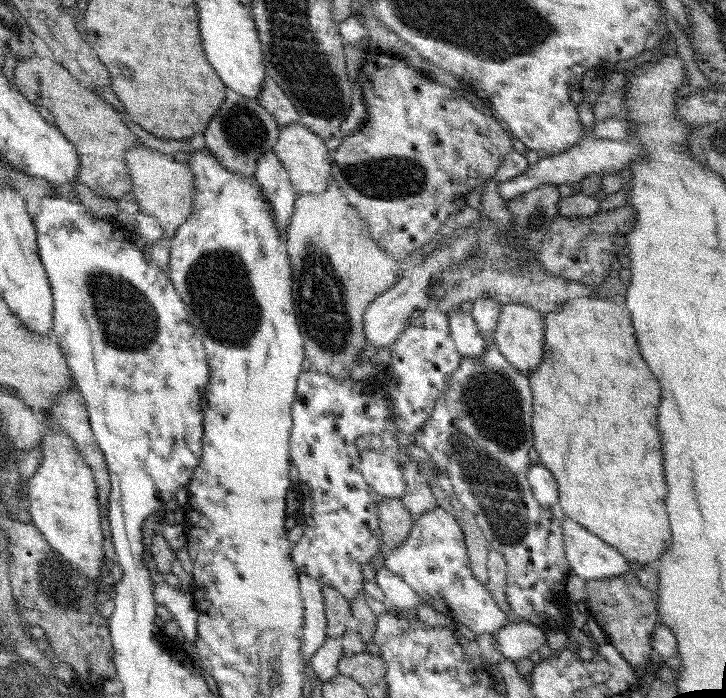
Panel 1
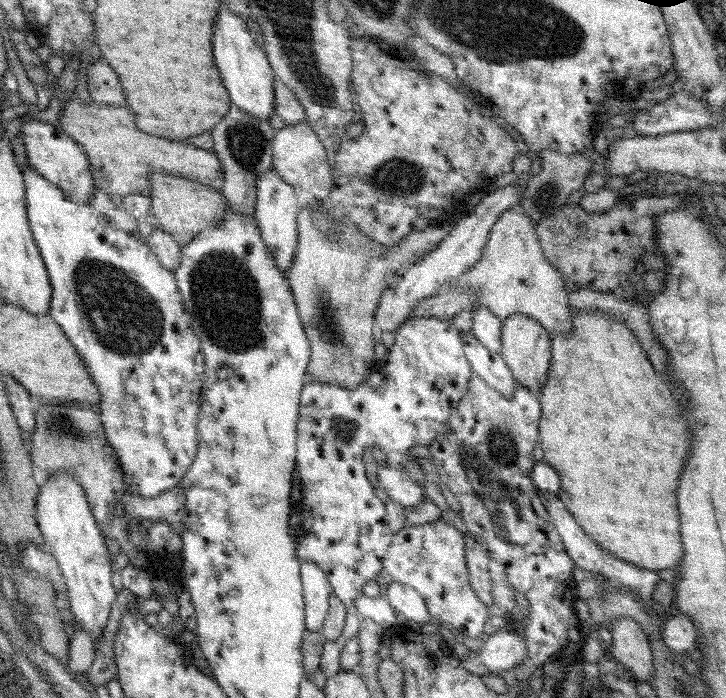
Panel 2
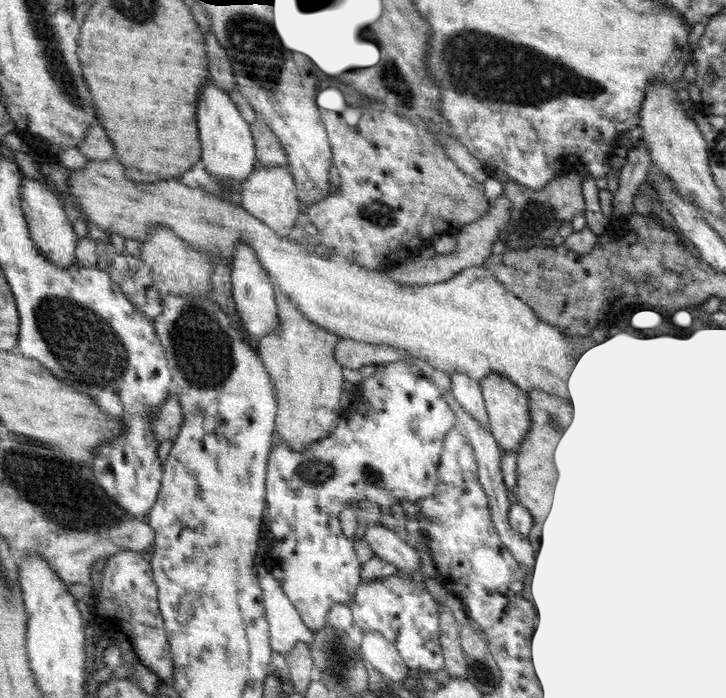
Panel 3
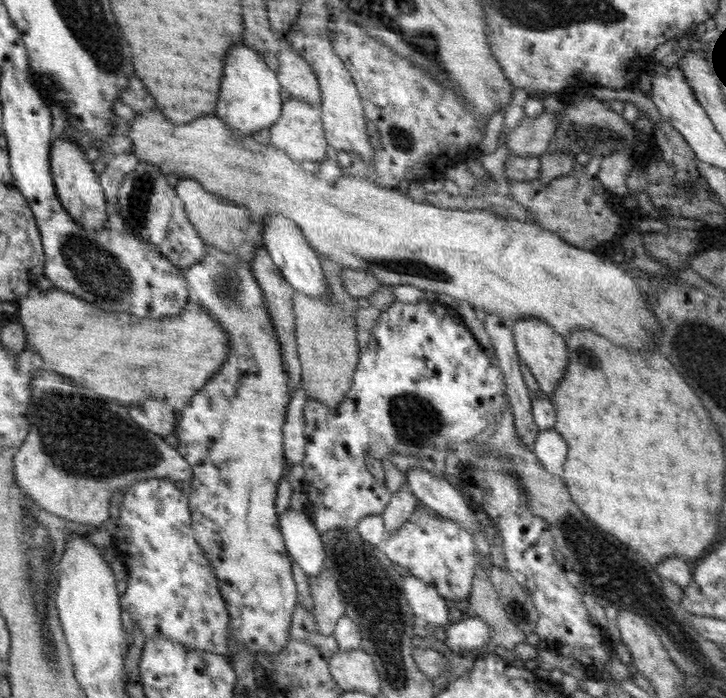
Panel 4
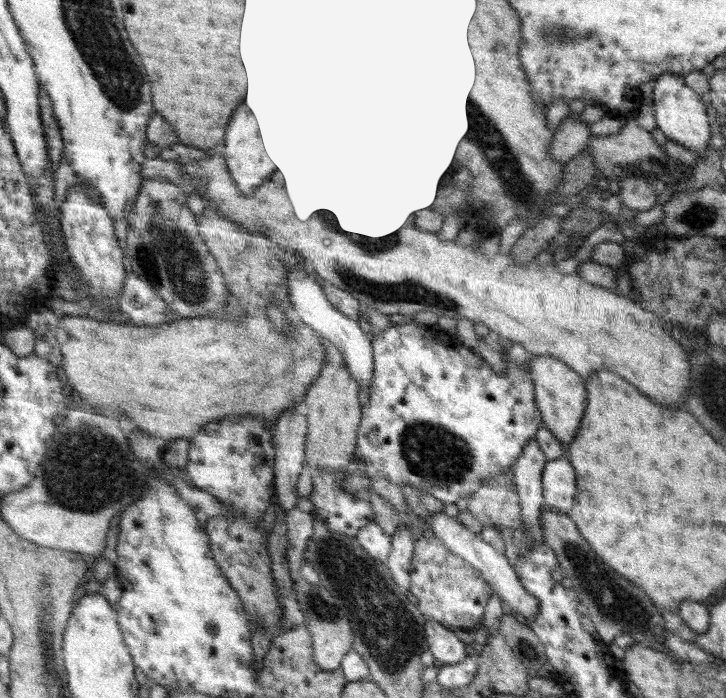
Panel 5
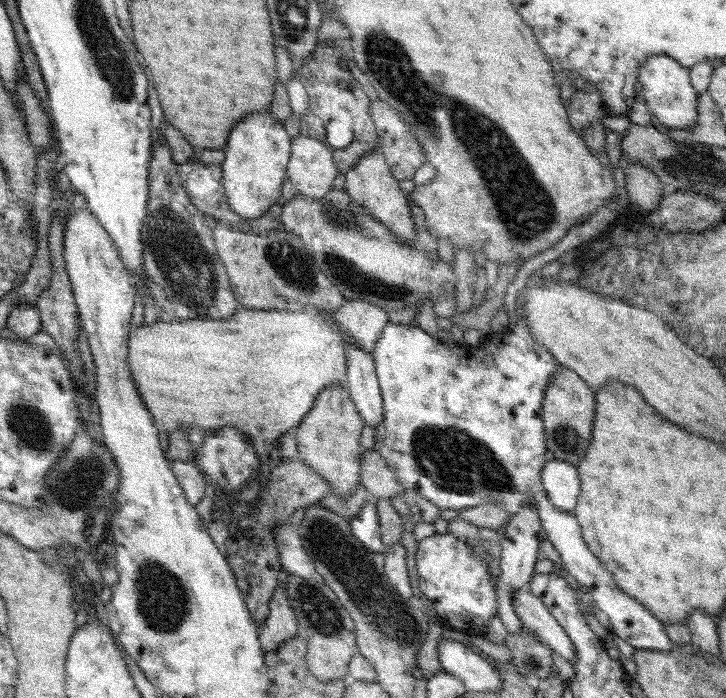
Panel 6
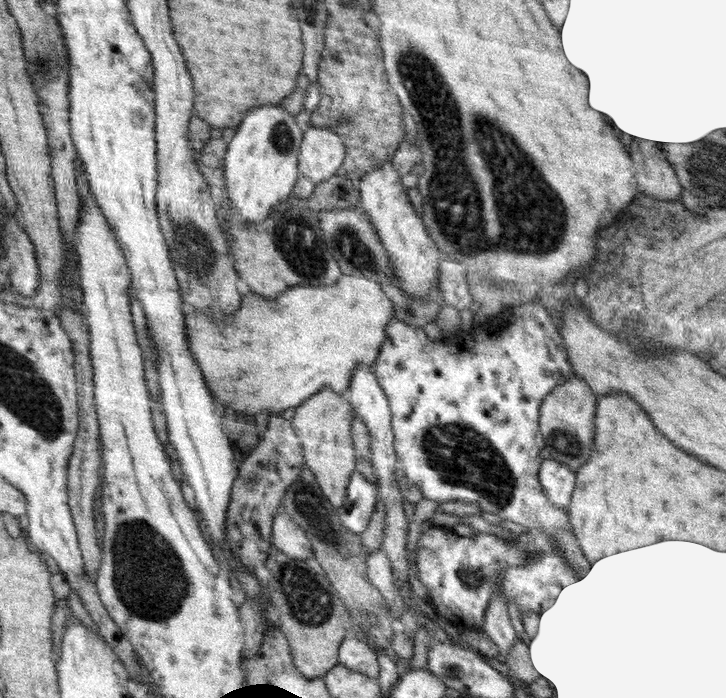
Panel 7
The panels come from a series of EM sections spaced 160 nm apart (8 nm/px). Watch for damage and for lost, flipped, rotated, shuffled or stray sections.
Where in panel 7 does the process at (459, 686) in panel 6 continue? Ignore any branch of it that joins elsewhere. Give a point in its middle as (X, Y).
(415, 697)

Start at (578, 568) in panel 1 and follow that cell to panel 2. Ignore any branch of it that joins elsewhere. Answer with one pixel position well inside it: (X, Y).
(587, 554)

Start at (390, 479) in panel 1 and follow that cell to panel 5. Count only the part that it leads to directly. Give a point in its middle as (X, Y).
(494, 566)

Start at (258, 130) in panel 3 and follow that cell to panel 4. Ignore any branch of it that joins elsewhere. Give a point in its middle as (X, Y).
(301, 82)

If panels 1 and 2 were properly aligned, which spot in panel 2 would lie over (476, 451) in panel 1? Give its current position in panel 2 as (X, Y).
(476, 451)

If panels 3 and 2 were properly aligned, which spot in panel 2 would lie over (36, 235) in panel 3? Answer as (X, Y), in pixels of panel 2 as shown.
(66, 197)

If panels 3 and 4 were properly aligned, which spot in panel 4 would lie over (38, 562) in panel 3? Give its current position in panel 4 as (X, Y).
(66, 499)

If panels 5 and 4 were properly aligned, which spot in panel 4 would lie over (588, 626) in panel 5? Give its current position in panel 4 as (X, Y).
(584, 596)

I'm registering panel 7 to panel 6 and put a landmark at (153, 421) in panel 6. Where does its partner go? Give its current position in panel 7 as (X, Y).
(149, 396)

